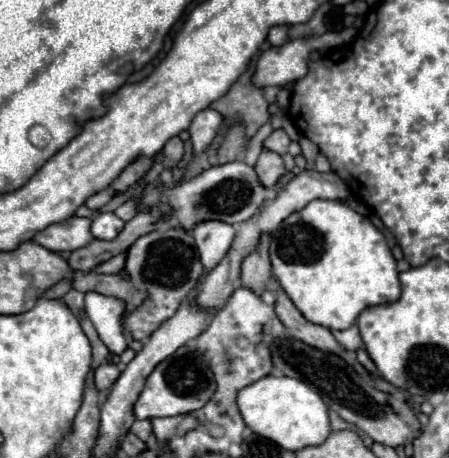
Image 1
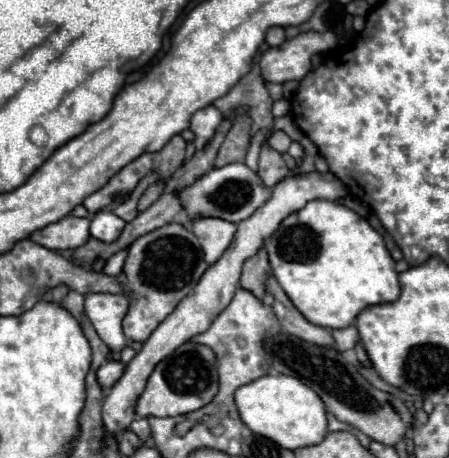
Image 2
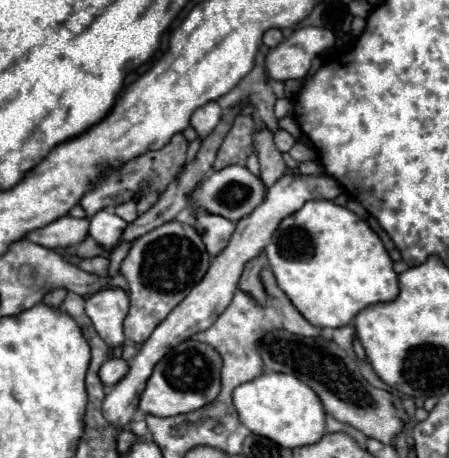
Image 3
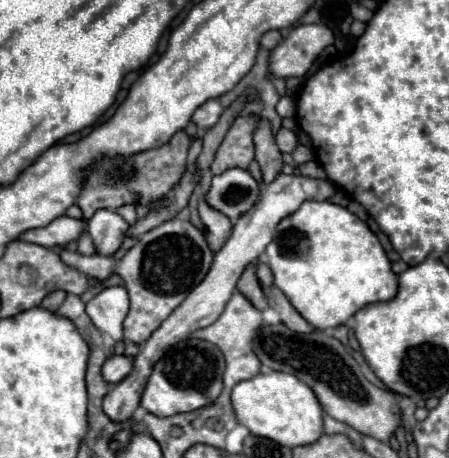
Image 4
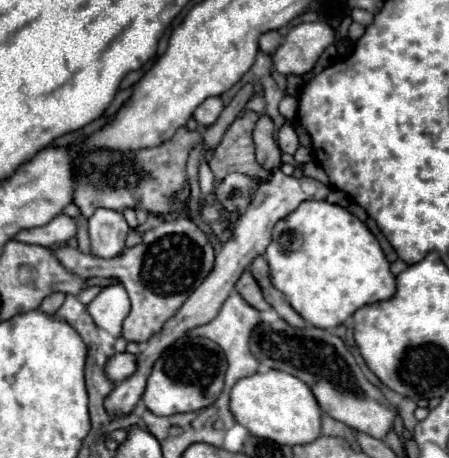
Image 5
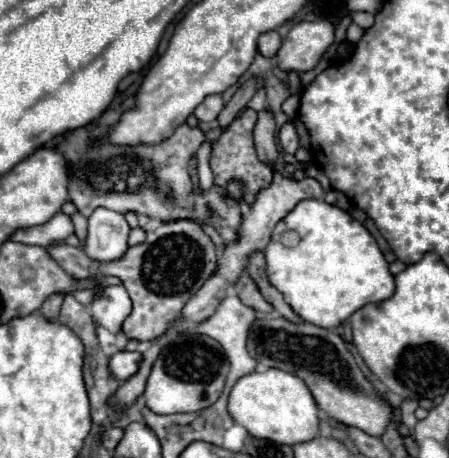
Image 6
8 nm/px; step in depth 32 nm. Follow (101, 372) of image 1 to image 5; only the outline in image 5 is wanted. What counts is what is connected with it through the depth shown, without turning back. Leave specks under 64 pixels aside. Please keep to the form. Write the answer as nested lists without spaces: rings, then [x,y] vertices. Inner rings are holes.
[[[128,352],[114,354],[112,358],[108,358],[108,362],[104,366],[106,378],[112,380],[112,382],[126,380],[134,370],[136,370],[136,356],[134,354],[128,354]]]

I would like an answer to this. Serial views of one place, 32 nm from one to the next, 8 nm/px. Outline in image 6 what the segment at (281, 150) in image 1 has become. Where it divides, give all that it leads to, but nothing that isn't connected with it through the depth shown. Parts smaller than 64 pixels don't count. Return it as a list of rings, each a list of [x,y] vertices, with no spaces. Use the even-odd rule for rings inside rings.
[[[288,122],[280,128],[280,144],[286,154],[294,154],[298,150],[298,134],[294,128],[294,122]]]

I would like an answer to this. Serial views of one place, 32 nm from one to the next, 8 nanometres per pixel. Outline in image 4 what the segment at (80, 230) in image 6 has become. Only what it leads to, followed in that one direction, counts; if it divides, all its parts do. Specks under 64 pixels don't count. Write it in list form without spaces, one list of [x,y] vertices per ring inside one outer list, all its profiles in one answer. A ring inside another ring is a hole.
[[[84,232],[82,238],[78,240],[78,252],[84,254],[84,256],[92,256],[92,254],[96,254],[96,246],[94,246],[92,238],[88,236],[88,232]]]

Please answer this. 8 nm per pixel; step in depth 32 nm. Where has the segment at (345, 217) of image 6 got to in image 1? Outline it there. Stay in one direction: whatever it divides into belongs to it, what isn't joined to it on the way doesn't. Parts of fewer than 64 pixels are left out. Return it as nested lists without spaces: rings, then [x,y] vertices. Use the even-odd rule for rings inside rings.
[[[312,200],[302,210],[290,214],[272,236],[270,260],[276,278],[296,308],[300,308],[302,316],[328,330],[346,330],[356,322],[364,308],[396,302],[400,298],[396,260],[384,234],[370,222],[370,218],[358,214],[340,200]]]

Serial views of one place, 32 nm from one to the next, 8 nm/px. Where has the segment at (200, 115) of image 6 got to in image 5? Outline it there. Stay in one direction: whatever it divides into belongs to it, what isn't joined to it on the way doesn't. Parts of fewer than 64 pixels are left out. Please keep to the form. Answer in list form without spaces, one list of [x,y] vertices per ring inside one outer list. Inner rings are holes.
[[[208,98],[208,100],[204,100],[204,104],[200,104],[198,108],[196,108],[196,112],[194,112],[194,120],[200,124],[200,126],[210,126],[210,124],[214,124],[216,120],[218,120],[218,116],[220,116],[220,112],[222,112],[222,100],[220,98]]]

